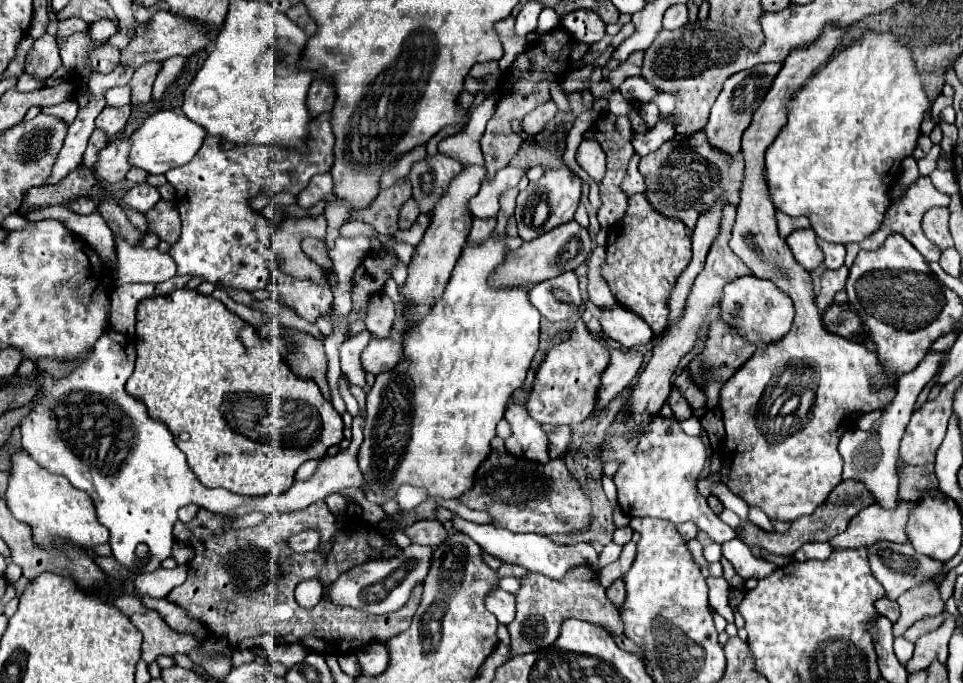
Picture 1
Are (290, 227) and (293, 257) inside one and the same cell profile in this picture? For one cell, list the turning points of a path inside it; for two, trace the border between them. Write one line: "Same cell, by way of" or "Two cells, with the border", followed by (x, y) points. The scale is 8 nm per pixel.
Same cell, by way of (292, 242)

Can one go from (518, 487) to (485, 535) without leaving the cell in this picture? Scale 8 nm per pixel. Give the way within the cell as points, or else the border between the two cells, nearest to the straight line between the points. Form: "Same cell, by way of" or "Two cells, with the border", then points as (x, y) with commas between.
Two cells, with the border (494, 525), (501, 528), (507, 528), (507, 530), (511, 530), (511, 532), (535, 533), (542, 534), (543, 536), (552, 537)

